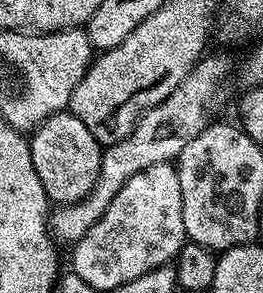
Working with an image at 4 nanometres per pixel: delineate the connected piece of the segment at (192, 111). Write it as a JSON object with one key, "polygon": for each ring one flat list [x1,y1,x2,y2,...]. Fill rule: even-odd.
{"polygon":[[204,55,196,64,195,69,157,106,153,106,133,126,133,130,121,142,113,142,103,148,101,158,101,170,97,176,97,182,85,198,81,198,72,204,60,204,50,213,49,232,60,245,74,246,79,239,86,234,109,210,109,202,117,198,121,186,133,178,133,174,141,174,141,170,149,170,149,166,169,164,178,161,181,150,201,134,207,125,212,123,215,111,223,104,223,83,231,72,231,60,227,56]]}

